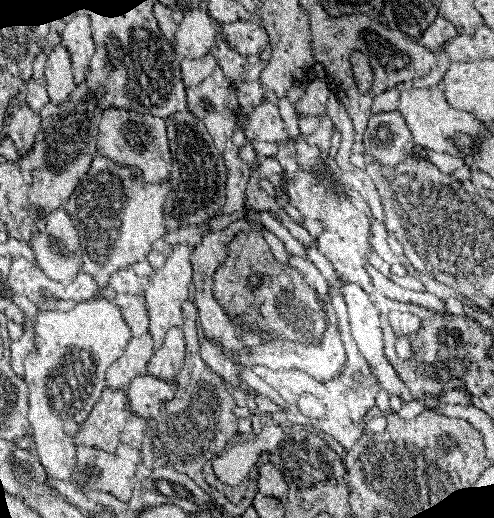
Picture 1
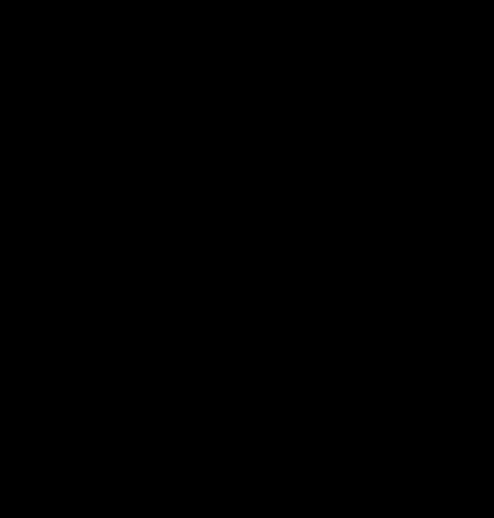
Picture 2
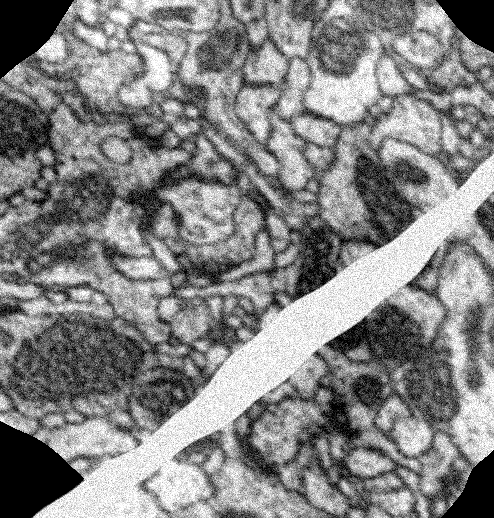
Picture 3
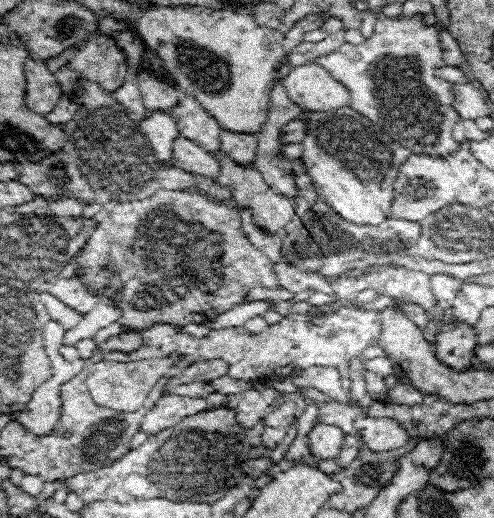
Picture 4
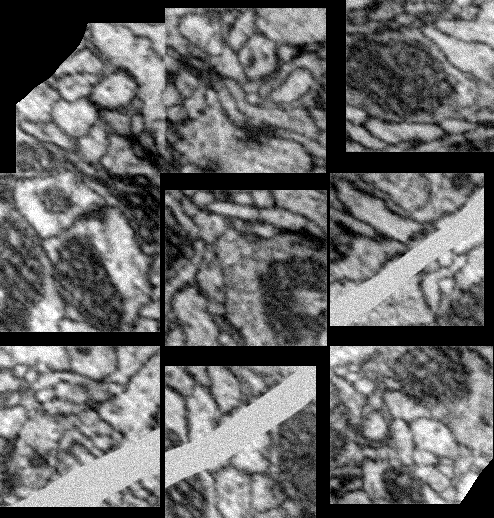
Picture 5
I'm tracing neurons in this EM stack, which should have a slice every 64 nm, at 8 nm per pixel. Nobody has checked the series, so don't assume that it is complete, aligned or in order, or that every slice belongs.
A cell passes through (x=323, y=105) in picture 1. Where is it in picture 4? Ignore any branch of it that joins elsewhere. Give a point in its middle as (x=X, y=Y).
(x=375, y=385)

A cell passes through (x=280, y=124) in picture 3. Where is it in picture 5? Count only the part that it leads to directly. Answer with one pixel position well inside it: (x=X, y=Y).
(x=200, y=332)

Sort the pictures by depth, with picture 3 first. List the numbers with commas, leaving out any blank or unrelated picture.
3, 1, 5, 4

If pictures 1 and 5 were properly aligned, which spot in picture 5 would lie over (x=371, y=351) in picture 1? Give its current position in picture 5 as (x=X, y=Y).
(x=382, y=219)

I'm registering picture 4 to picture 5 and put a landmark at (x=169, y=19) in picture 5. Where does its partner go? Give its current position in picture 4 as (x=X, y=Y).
(x=420, y=428)

